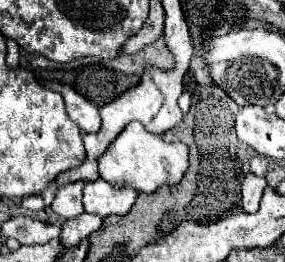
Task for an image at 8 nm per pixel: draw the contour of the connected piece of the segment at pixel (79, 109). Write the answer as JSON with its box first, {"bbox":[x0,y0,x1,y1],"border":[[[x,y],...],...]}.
{"bbox":[43,82,101,134],"border":[[[43,82],[43,84],[47,88],[53,88],[55,92],[59,92],[65,98],[67,114],[71,116],[73,122],[77,122],[81,126],[83,134],[95,134],[101,130],[101,116],[99,116],[99,108],[95,104],[85,100],[71,86],[63,86],[59,82]]]}

